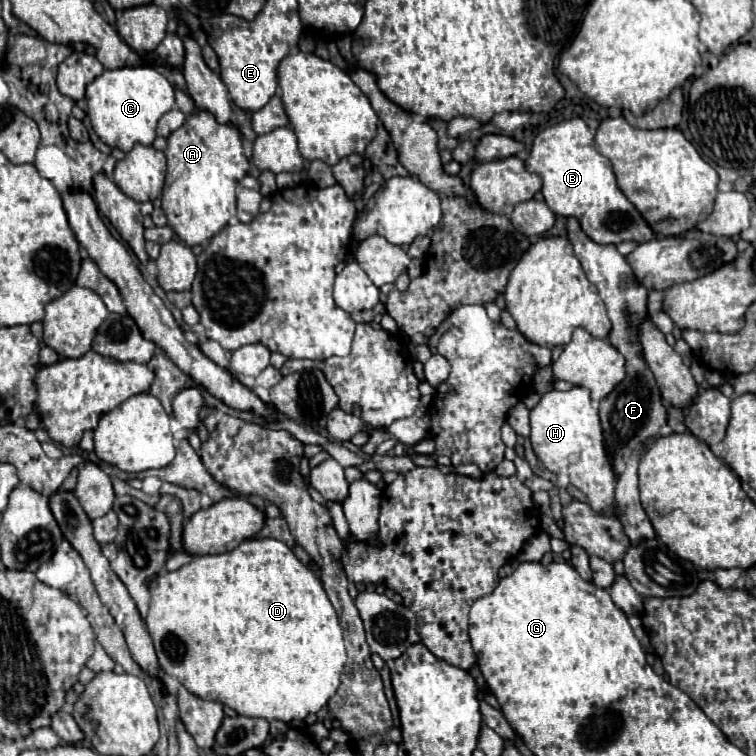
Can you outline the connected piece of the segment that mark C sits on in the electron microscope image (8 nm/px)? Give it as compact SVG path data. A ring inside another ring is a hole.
M151 66L105 70L87 86L87 116L99 140L121 152L129 152L135 144L151 146L155 128L163 114L175 108L175 90L163 74Z

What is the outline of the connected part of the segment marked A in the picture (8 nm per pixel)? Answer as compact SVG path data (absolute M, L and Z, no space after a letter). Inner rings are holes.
M195 112L179 130L169 136L165 158L167 168L161 208L165 212L167 224L175 232L176 238L181 238L181 242L187 246L204 246L236 216L237 186L250 167L240 132L236 126L219 124L209 112Z

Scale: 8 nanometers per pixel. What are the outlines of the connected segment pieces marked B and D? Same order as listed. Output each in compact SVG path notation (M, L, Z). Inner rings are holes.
M571 118L539 132L525 160L525 170L541 176L541 192L549 210L565 218L577 218L581 230L593 242L619 244L623 240L633 240L641 244L655 238L641 214L615 186L611 164L595 150L593 134L581 118Z
M249 538L241 542L235 550L225 552L225 554L215 554L215 556L197 556L189 564L181 566L175 572L161 570L153 580L151 580L151 604L149 604L149 614L145 618L147 630L153 638L153 646L159 658L159 666L165 674L177 678L191 694L199 696L201 700L213 700L221 702L229 708L233 708L241 716L249 718L263 718L263 720L281 720L281 722L291 722L291 720L303 720L307 714L315 714L327 705L329 698L335 694L339 688L339 678L347 660L345 654L345 640L343 640L343 630L339 626L339 619L321 582L313 572L303 566L291 548L287 548L283 542L273 540L273 538Z

